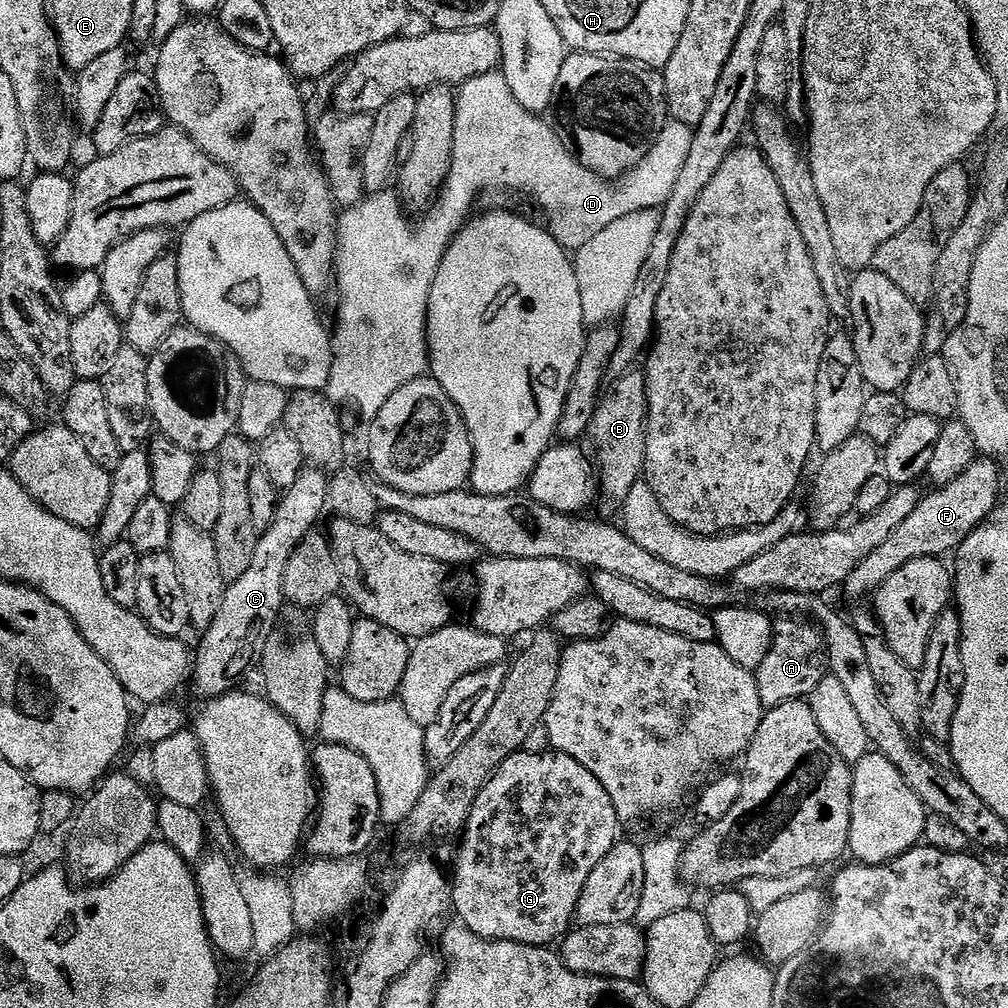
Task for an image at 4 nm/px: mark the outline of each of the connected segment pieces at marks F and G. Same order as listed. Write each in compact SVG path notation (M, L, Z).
M977 458L965 472L954 478L954 482L941 484L932 490L936 492L921 498L918 510L914 510L914 514L910 514L910 518L906 518L906 522L902 522L902 526L898 526L898 530L894 530L894 534L890 534L890 538L886 538L886 542L870 554L870 558L866 558L854 574L850 574L848 581L842 585L842 592L848 596L871 597L886 582L886 578L902 570L906 562L931 556L944 558L947 552L955 553L961 542L1001 503L1000 483L999 467L987 458Z
M527 750L515 752L510 758L506 758L506 762L502 762L502 766L498 766L498 770L492 774L484 789L478 794L468 815L468 822L464 826L462 839L459 841L461 844L460 853L456 856L456 880L454 876L450 884L454 912L460 915L457 916L459 923L474 934L478 934L483 940L509 940L537 946L555 945L557 941L567 936L573 927L583 887L586 886L590 874L594 873L594 868L616 845L618 841L616 831L619 828L622 828L622 821L616 817L616 811L610 802L610 794L606 794L604 787L594 778L594 774L590 774L590 770L586 770L586 766L582 766L582 762L570 758L565 752L555 750L545 750L541 753Z

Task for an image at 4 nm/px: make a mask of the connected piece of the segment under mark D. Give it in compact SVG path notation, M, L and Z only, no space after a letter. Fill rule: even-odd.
M499 71L487 72L486 74L467 80L466 83L459 85L458 95L456 97L456 121L454 122L454 150L452 151L452 165L448 170L448 177L440 190L440 195L436 197L431 208L423 213L422 218L416 224L416 229L412 229L408 225L409 217L406 215L406 209L397 193L392 190L383 192L375 192L365 195L364 199L352 208L343 209L339 213L338 223L336 225L336 274L334 277L334 292L340 295L340 305L336 308L336 332L332 336L332 365L330 366L330 378L328 379L328 387L326 395L333 404L337 406L345 406L349 404L352 408L357 408L365 418L371 418L378 414L378 410L382 410L382 406L386 406L386 402L390 402L390 397L397 391L402 390L402 386L406 386L406 382L414 382L422 375L429 371L430 361L428 359L428 303L430 302L430 290L434 286L434 278L438 274L438 266L442 262L442 258L446 254L446 250L450 246L450 242L460 229L464 227L466 221L473 215L472 203L479 198L480 192L492 192L495 188L505 188L508 192L521 192L524 196L536 200L536 204L542 211L548 215L550 231L556 240L565 250L581 248L586 242L592 241L602 230L606 230L606 226L618 222L618 218L622 218L625 214L635 214L638 210L650 210L651 208L663 208L666 198L670 198L670 194L674 191L674 185L678 183L678 174L682 170L682 165L686 163L686 154L690 154L690 142L692 141L693 129L687 124L669 119L665 124L662 134L658 138L658 142L654 142L654 146L650 150L650 154L646 158L642 158L642 162L638 166L634 166L634 170L630 170L625 176L621 176L619 181L613 183L611 180L604 180L598 174L594 174L590 170L586 170L586 166L582 166L575 155L570 151L567 143L562 139L561 133L557 131L551 123L550 125L544 121L537 113L527 112L520 105L518 98L514 98L514 94L510 90L510 86L506 82L506 78Z

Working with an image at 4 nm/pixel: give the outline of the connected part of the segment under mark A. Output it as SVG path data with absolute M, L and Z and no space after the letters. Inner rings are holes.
M780 618L773 623L770 654L766 654L762 666L754 672L765 709L776 708L791 700L804 700L812 695L814 686L829 675L828 648L824 645L823 633L811 623L803 624L800 620L803 619Z

